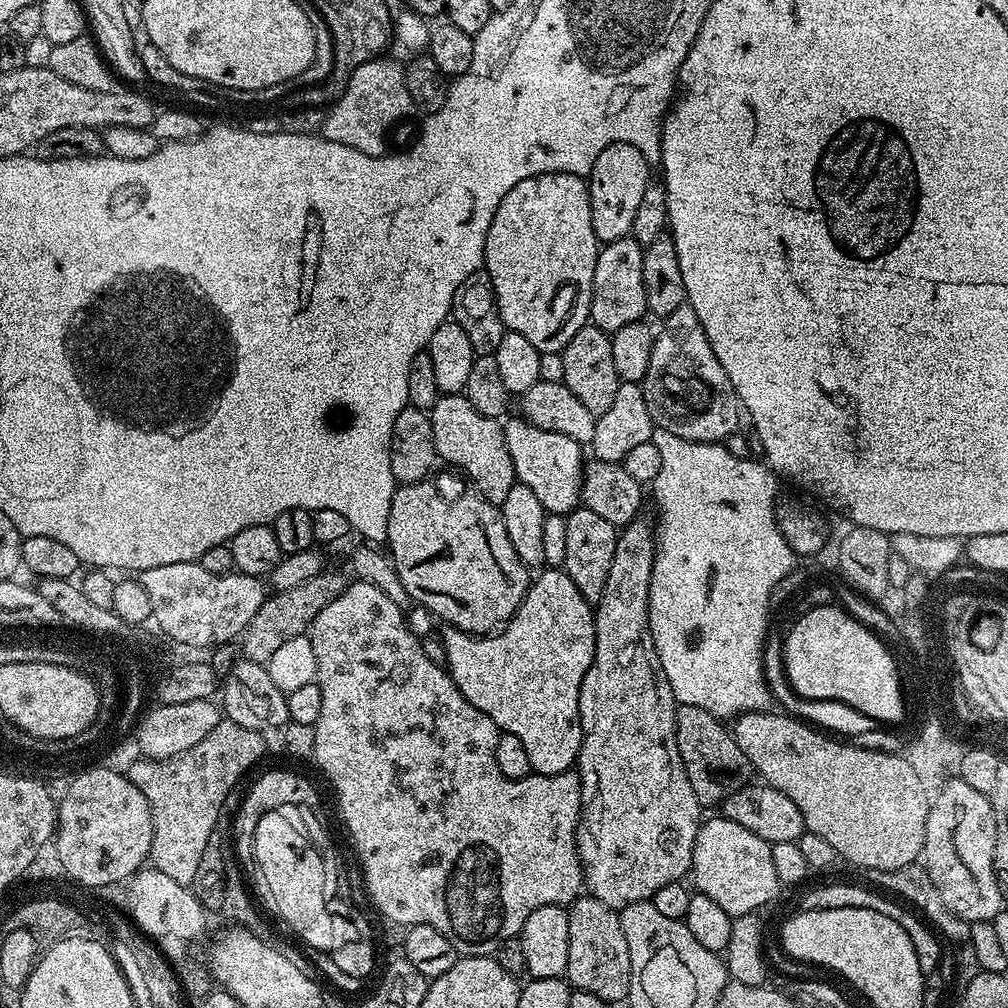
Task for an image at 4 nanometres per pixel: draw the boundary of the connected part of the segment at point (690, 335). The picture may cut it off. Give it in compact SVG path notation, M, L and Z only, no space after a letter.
M687 302L663 319L664 328L655 335L655 344L651 350L650 367L641 383L647 410L656 428L669 430L686 441L704 441L707 444L721 443L739 429L740 405L736 398L733 383L722 369L722 364L714 355L706 332L698 314Z

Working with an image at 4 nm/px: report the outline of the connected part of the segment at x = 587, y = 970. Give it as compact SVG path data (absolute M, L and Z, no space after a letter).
M581 894L572 901L568 908L570 918L570 958L566 979L575 991L596 994L606 1002L623 1001L628 989L633 987L632 967L630 966L630 950L626 946L626 934L622 934L622 922L617 909L598 902L593 896Z

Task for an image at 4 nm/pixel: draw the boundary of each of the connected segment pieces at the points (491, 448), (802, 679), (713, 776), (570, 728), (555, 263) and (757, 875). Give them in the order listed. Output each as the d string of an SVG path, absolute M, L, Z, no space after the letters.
M444 394L430 410L437 457L468 475L475 491L494 505L501 505L518 482L510 450L506 450L504 429L499 419L478 414L463 394Z
M838 607L812 609L795 617L788 637L782 643L784 671L788 673L789 685L805 700L837 700L854 706L854 710L866 714L873 722L882 718L887 726L895 726L902 707L902 694L895 688L893 653L866 625L859 624L850 613Z
M682 704L676 710L678 754L682 754L682 766L686 770L686 778L690 782L690 786L694 786L694 794L701 806L708 806L708 804L723 805L727 796L745 787L754 776L752 763L746 758L746 754L742 754L738 742L732 737L732 733L726 724L724 728L724 724L725 721L721 717L710 714L698 706Z
M549 567L547 570L541 571L540 574L541 576L537 580L535 577L529 583L528 593L522 598L522 602L518 606L516 613L513 614L512 619L503 625L495 634L473 634L471 632L463 632L460 628L445 627L443 629L445 631L444 656L448 659L446 671L458 686L461 694L475 708L482 710L482 714L490 717L496 723L497 729L500 732L515 734L520 739L522 746L526 746L526 755L530 758L530 766L535 775L553 776L554 774L562 774L563 772L569 771L580 758L580 747L582 746L582 738L584 737L584 731L580 725L580 691L582 690L582 678L586 674L586 670L590 670L592 659L594 658L596 618L593 605L586 598L582 598L582 594L578 594L578 586L574 586L574 582L570 582L570 578L563 570L559 567Z
M551 172L550 174L538 174L518 182L502 202L494 210L494 218L490 222L490 230L486 230L486 242L484 243L483 271L488 273L492 289L496 295L496 305L500 311L500 317L505 329L509 332L522 334L522 338L534 342L534 346L539 352L559 352L563 353L564 347L578 334L578 330L589 323L588 311L592 305L592 287L594 286L594 270L596 269L596 258L598 255L598 241L594 234L594 222L592 221L592 207L590 206L590 194L585 177L574 174L562 174L561 172Z
M720 814L700 825L690 876L696 879L699 892L718 902L733 918L759 913L759 908L766 907L782 891L778 874L774 874L772 845L758 838L754 830L746 830L746 826L738 826L738 822L730 822Z

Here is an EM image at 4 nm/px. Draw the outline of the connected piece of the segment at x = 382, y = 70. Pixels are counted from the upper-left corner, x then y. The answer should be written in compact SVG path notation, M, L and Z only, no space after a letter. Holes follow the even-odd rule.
M377 58L358 66L348 80L346 90L327 109L322 135L325 140L340 142L340 149L358 153L367 160L397 160L410 158L412 152L426 142L426 129L431 126L435 113L424 113L406 90L403 67L392 60ZM402 119L407 125L394 125Z

